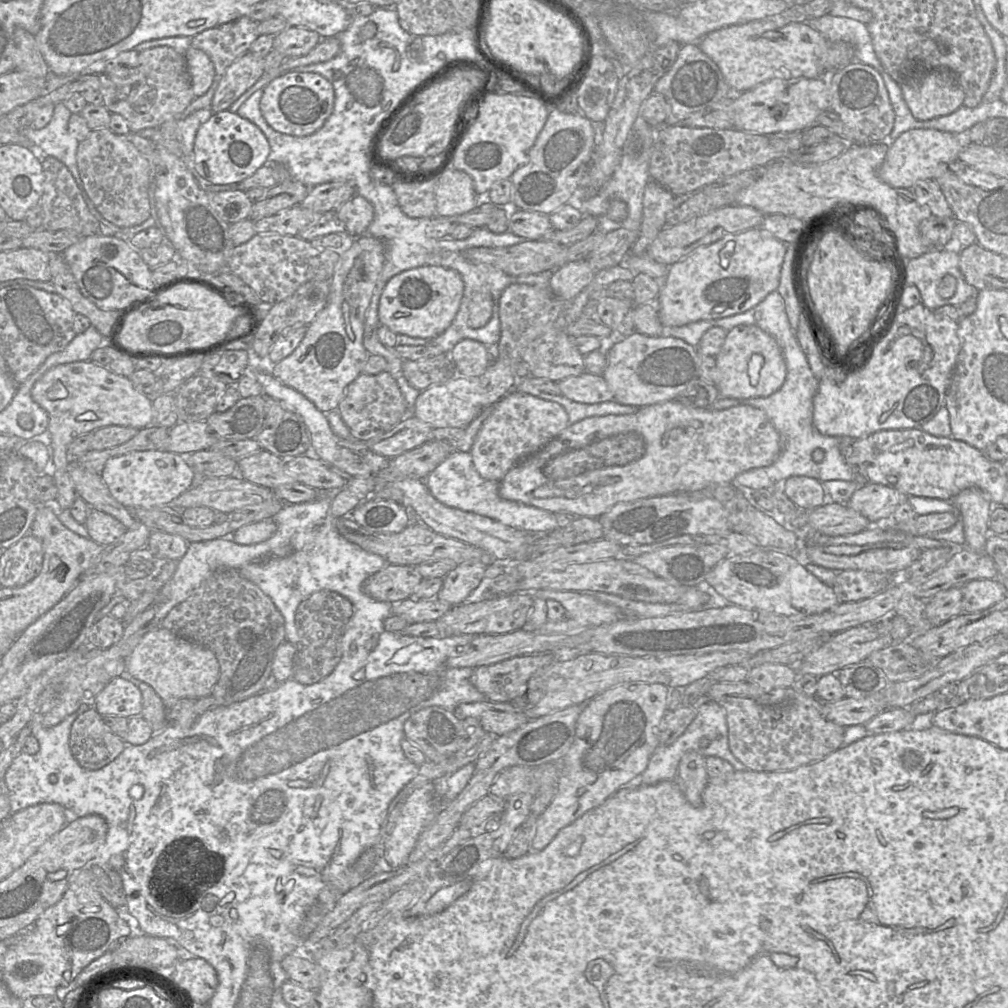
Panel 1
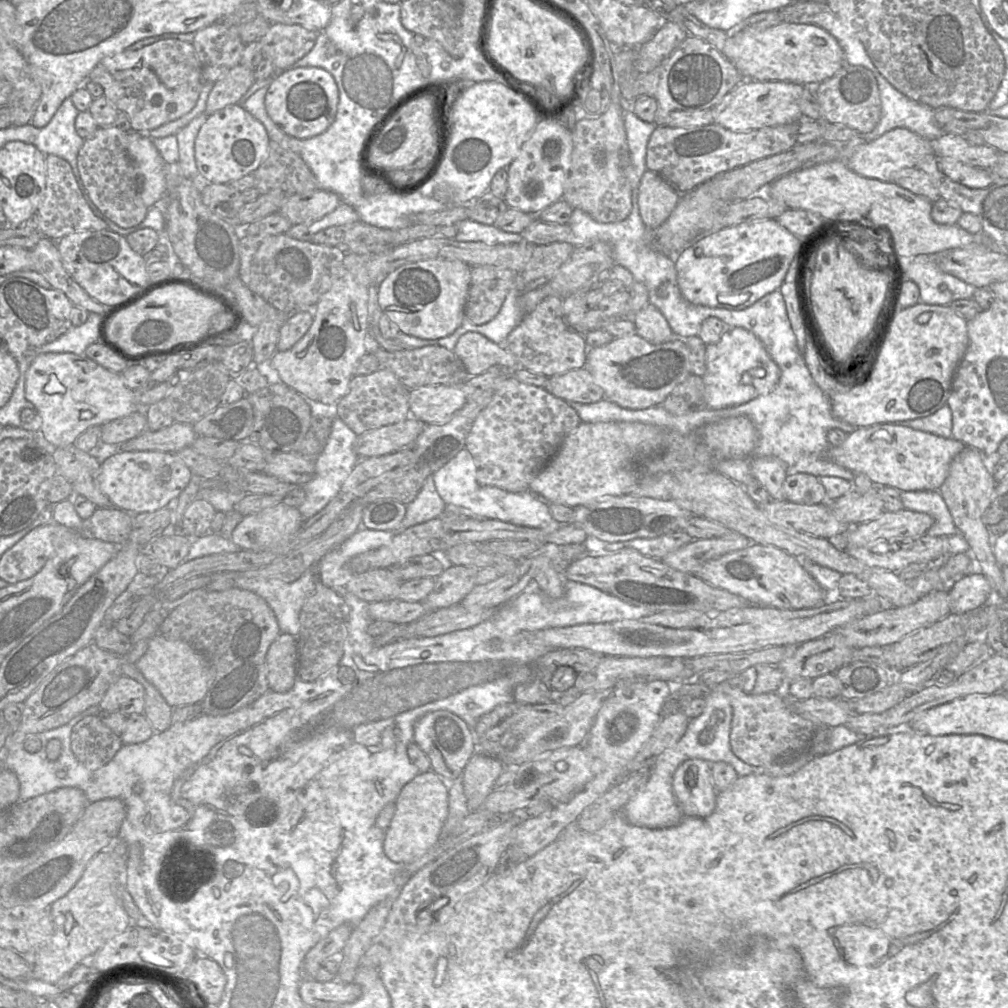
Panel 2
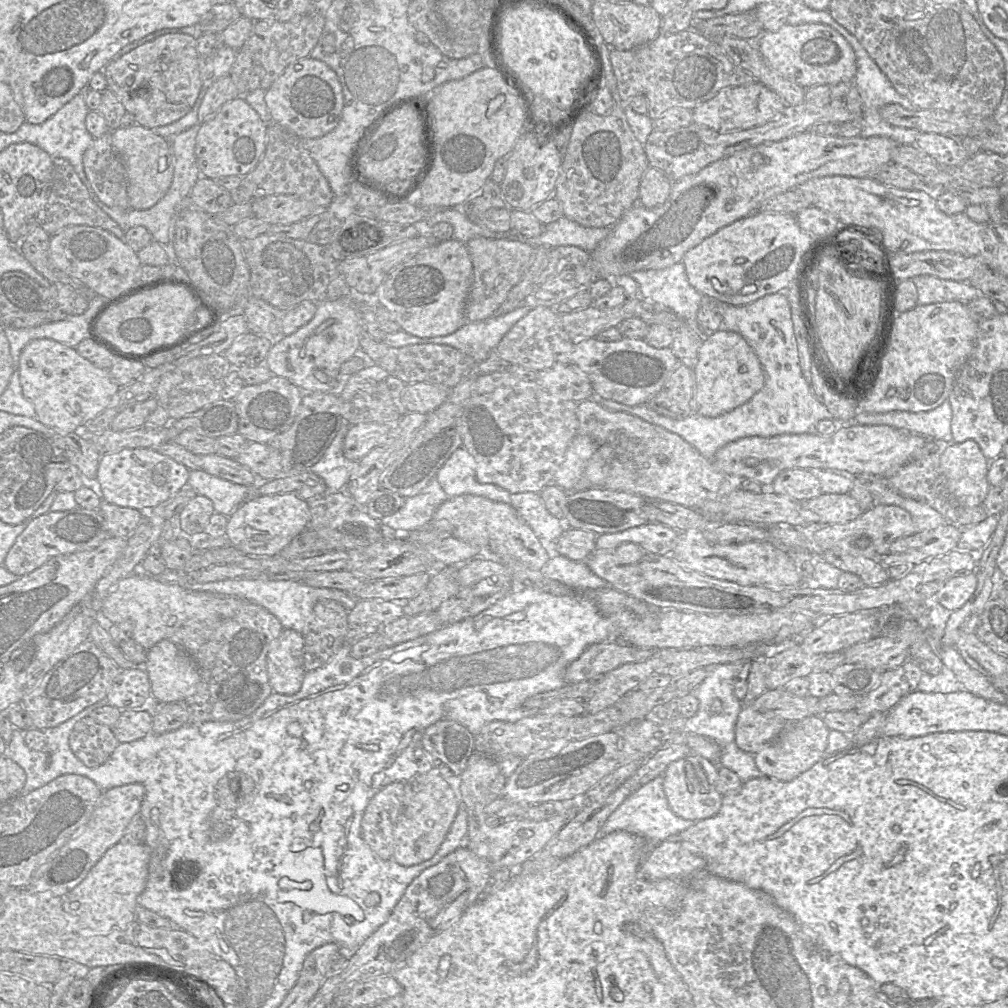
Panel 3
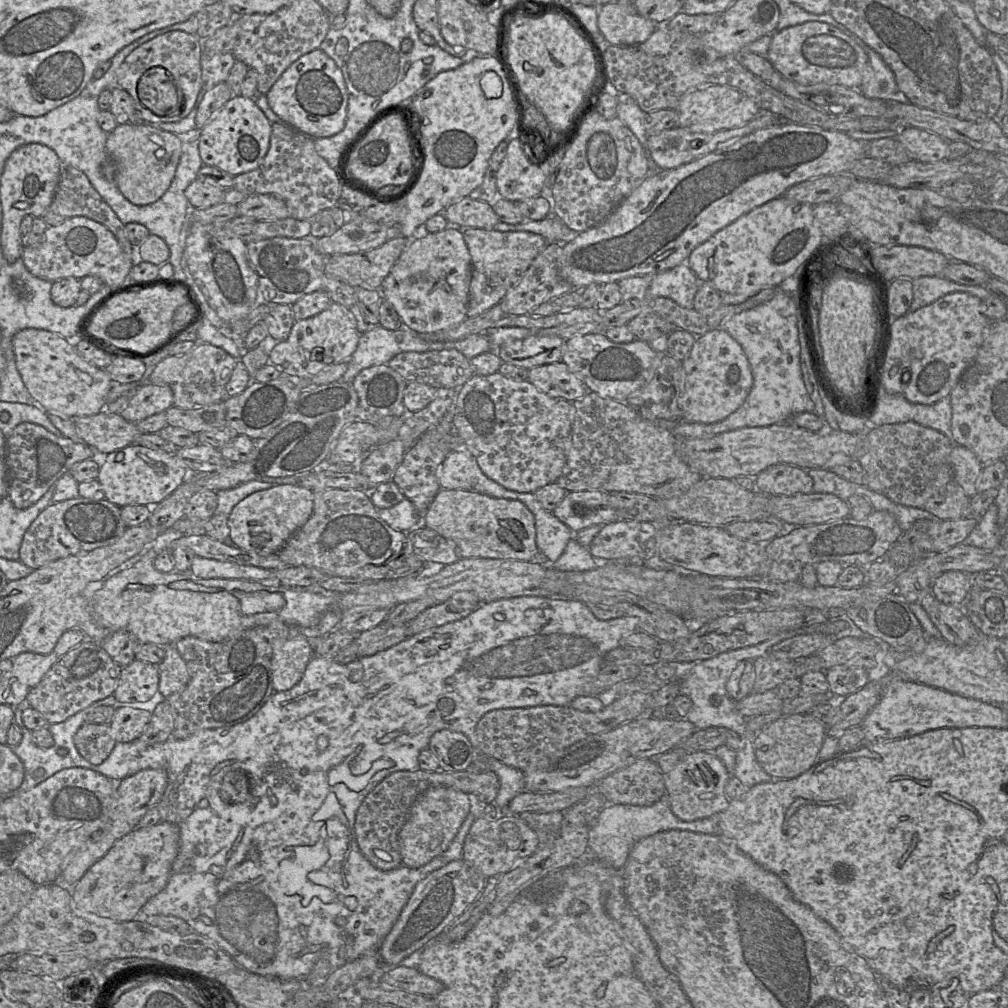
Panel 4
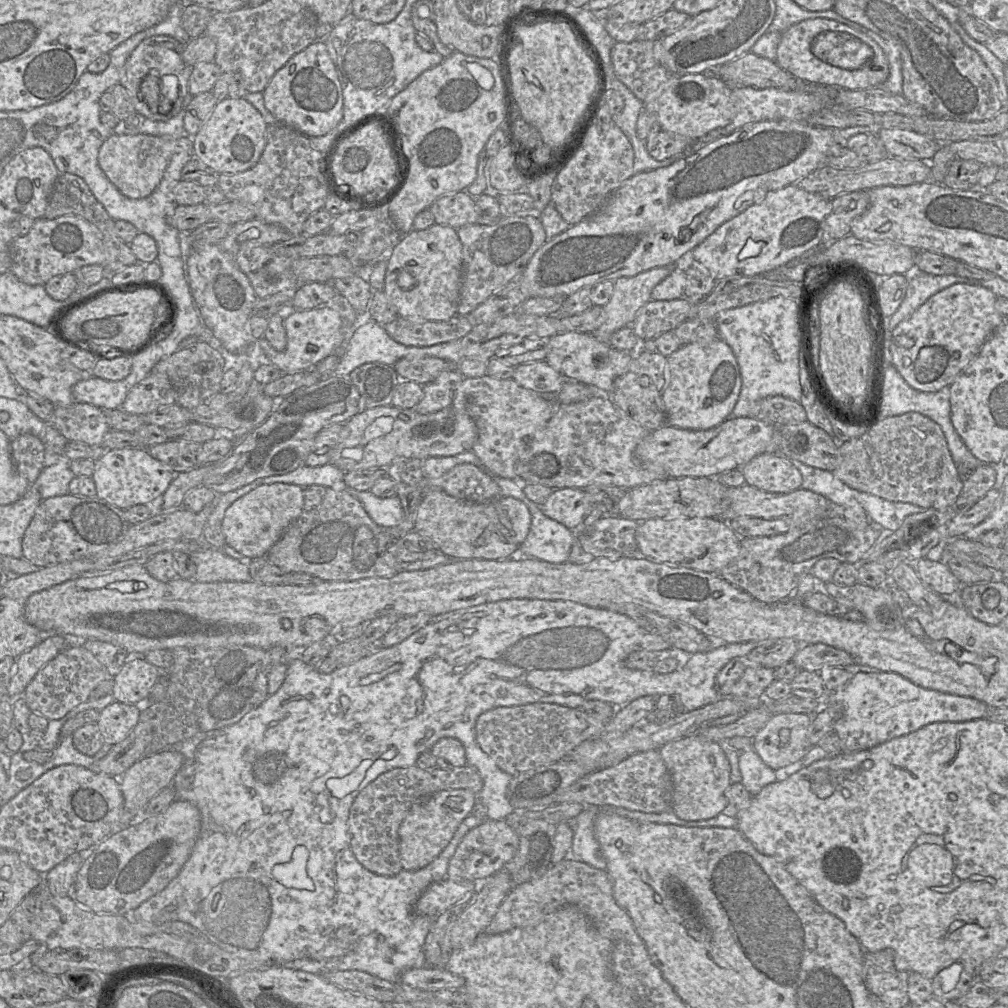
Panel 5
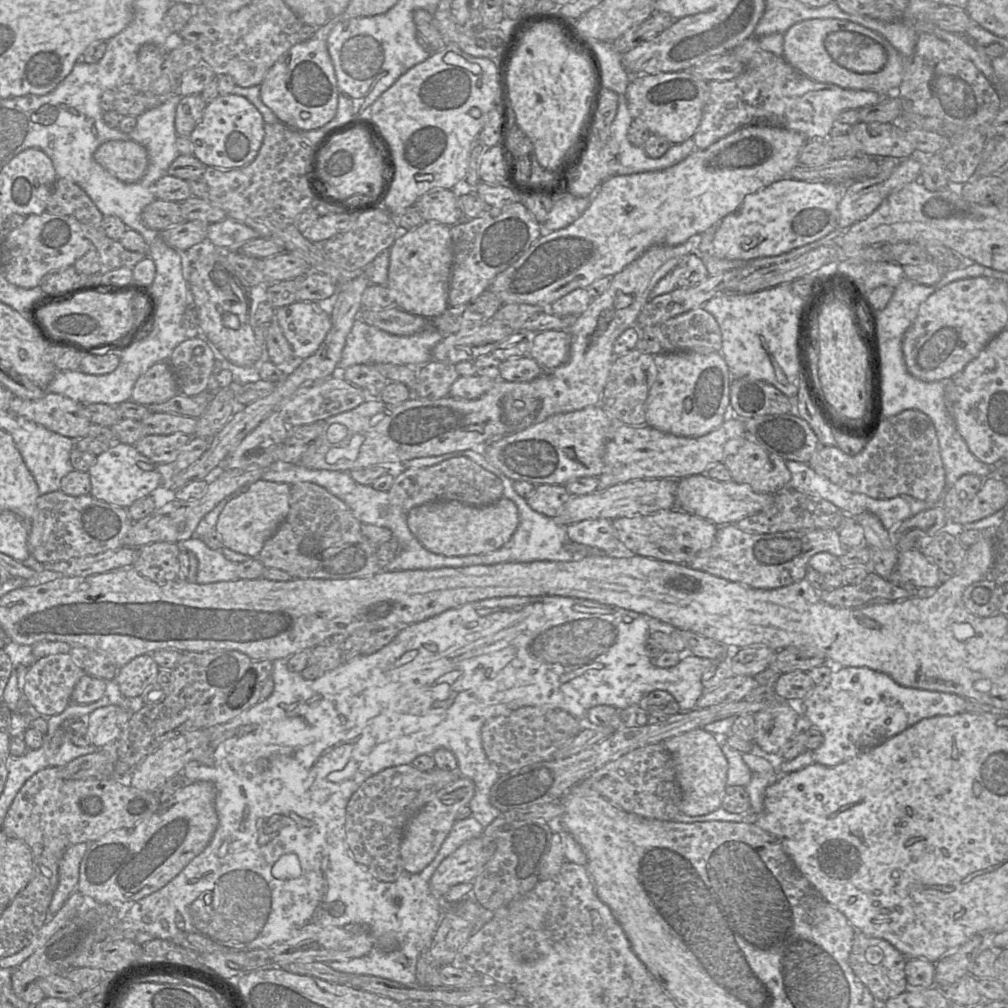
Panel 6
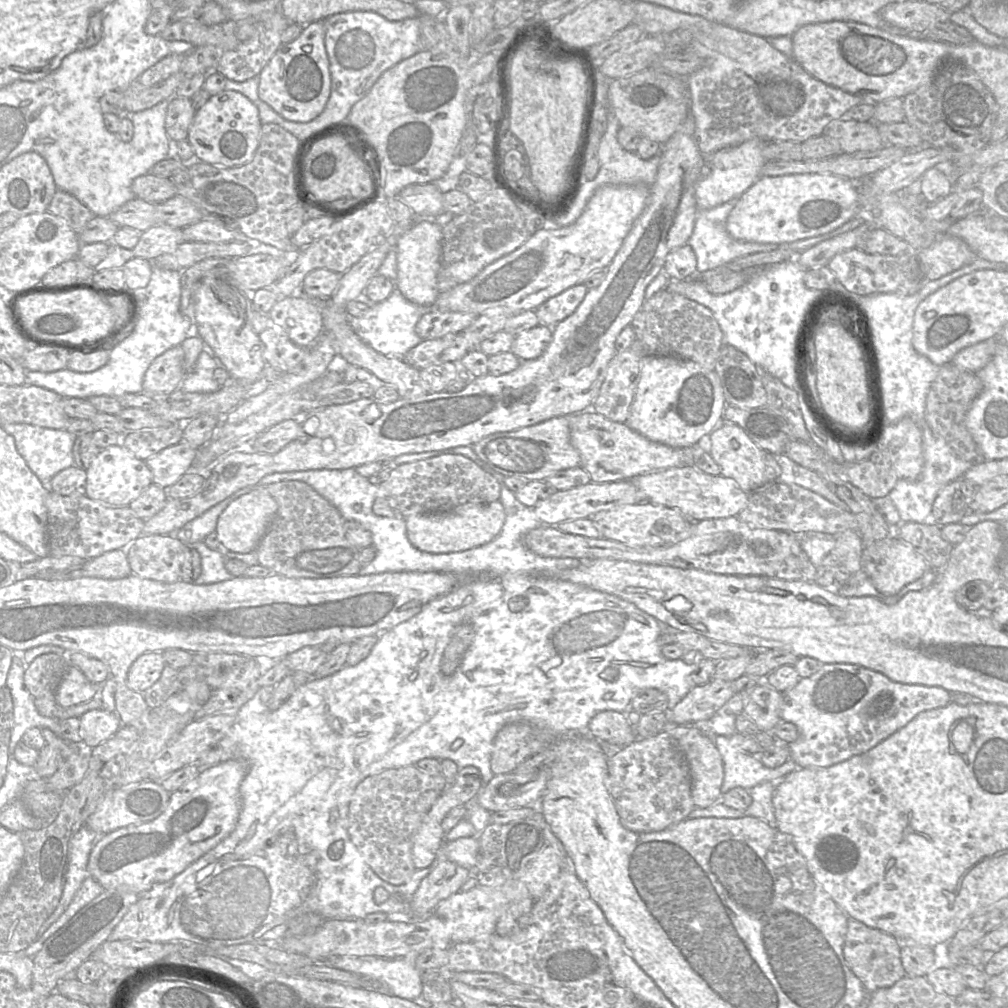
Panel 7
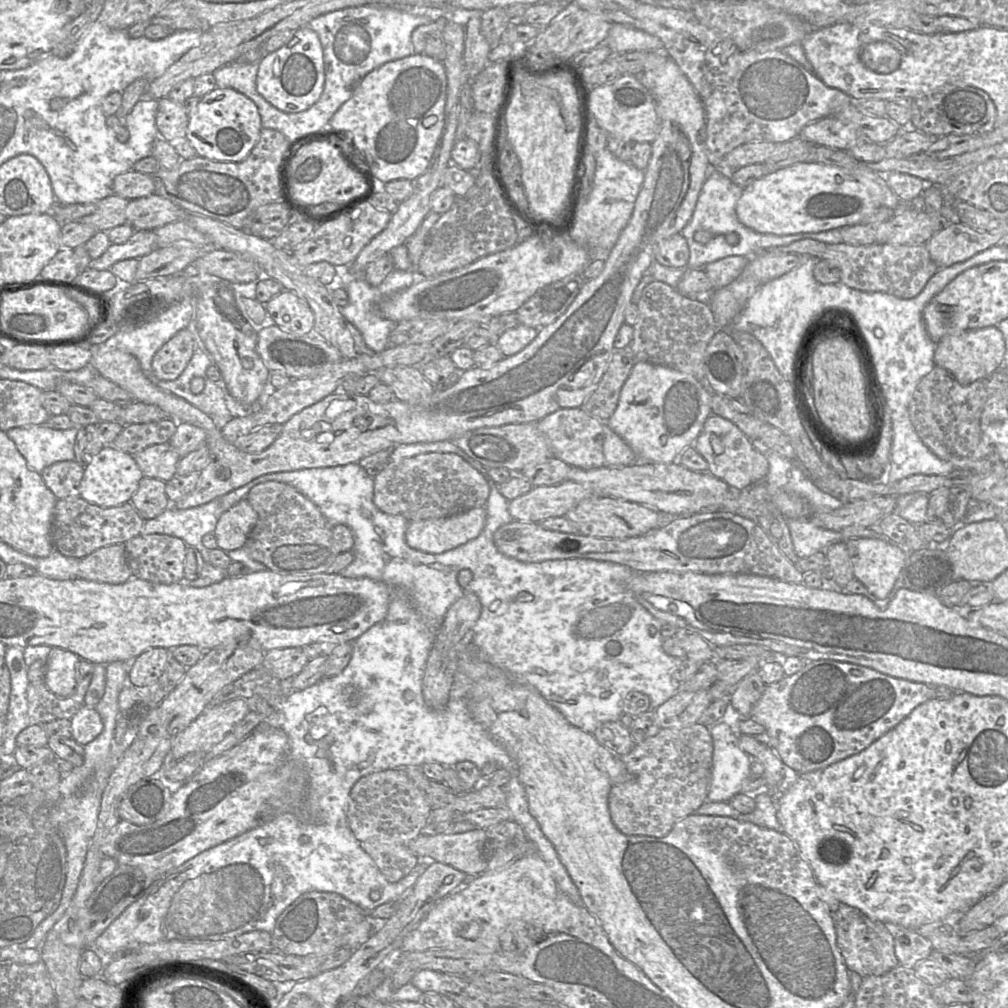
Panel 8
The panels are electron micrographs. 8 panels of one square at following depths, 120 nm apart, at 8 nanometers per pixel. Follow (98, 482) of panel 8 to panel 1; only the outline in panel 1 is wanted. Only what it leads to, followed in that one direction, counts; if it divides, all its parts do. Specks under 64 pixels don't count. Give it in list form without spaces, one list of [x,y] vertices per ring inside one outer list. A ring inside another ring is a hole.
[[[167,450],[131,451],[107,460],[101,477],[111,495],[130,509],[170,505],[174,499],[190,489],[193,467],[183,455]]]

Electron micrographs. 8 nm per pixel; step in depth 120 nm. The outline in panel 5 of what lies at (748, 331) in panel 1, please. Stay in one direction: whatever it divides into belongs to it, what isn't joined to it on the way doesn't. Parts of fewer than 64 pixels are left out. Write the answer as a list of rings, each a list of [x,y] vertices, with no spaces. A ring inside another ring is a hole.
[[[718,337],[709,344],[685,344],[666,358],[662,400],[667,412],[667,425],[685,430],[708,430],[731,415],[742,379],[736,357],[723,339]]]

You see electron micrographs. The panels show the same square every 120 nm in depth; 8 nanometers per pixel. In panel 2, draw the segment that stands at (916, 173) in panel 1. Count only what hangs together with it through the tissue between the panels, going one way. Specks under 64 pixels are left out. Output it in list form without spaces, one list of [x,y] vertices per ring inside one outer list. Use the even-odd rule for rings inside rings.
[[[896,128],[853,149],[851,156],[847,159],[847,166],[866,178],[893,182],[896,172],[916,167],[922,158],[933,153],[931,140],[923,138],[906,128]]]

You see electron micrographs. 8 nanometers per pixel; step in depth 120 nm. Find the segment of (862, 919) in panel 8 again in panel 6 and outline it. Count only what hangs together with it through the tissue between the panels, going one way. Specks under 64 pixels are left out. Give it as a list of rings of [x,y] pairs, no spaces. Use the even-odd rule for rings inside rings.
[[[856,931],[849,964],[858,979],[869,989],[879,1004],[897,997],[909,989],[906,981],[906,957],[883,939],[869,937]]]

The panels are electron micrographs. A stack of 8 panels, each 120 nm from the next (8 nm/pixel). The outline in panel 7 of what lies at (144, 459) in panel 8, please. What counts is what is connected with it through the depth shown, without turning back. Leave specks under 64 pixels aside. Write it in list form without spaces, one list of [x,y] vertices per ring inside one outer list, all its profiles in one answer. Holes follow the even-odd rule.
[[[178,443],[145,460],[152,472],[153,483],[162,488],[175,484],[194,464],[196,453],[197,449]]]

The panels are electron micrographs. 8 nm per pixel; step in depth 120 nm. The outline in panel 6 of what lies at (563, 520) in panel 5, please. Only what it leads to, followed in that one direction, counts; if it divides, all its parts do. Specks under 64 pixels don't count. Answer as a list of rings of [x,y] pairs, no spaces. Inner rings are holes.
[[[540,484],[526,501],[533,510],[555,518],[570,497],[564,485]]]

